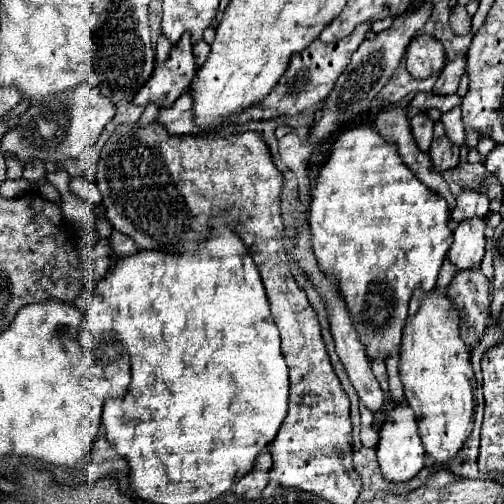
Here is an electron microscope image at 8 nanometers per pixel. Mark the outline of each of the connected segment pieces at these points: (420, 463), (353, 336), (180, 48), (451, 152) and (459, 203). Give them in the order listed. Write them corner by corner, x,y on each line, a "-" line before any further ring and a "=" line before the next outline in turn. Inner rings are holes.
404,402
400,408
394,408
394,412
388,416
386,424
380,430
380,442
378,442
378,464
382,468
382,476
388,482
408,482
412,480
422,468
424,468
424,448
418,436
414,412
=
304,230
304,232
298,236
298,244
296,244
294,256
296,256
300,268
302,268
302,270
310,276
310,280
316,284
318,292
322,294
322,298
324,298
324,302
326,302
326,306
328,306
330,330
332,330
332,336
334,336
334,342
336,342
336,354
340,356
340,362
344,364
344,368
346,368
346,372
348,372
348,376
350,376
350,382
352,382
354,388
356,388
356,394
360,396
360,402
362,402
370,412
376,414
376,412
380,412
380,408
384,406
384,392
382,392
378,380
376,380
374,374
372,374
370,362
368,362
368,358
366,358
366,354
364,354
364,348
360,346
358,334
356,334
354,326
352,326
352,318
350,318
350,314
348,314
342,298
336,294
336,292
338,292
338,290
336,290
336,284
334,284
334,280
332,280
330,276
326,276
326,274
318,268
318,262
316,262
316,258
314,258
312,250
310,250
308,238
310,238
310,232
308,232
308,230
=
184,34
180,42
170,50
170,58
154,68
150,80
134,96
134,106
172,106
186,92
194,74
196,62
192,56
190,34
=
436,122
436,126
434,126
434,140
432,140
428,154
430,154
432,166
438,174
444,174
446,170
456,168
456,164
458,164
458,146
450,144
440,122
=
464,190
458,198
456,198
456,208
452,212
452,218
456,222
464,222
470,220
474,216
478,218
488,218
490,208
488,208
488,198
480,192
474,190

